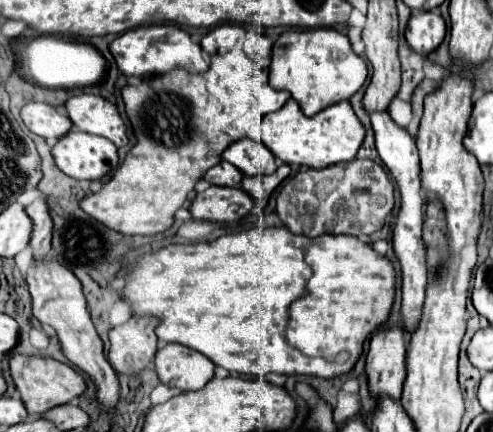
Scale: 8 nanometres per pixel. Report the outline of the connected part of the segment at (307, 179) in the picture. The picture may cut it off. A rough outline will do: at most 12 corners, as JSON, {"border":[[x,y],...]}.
{"border":[[373,160],[299,170],[275,212],[293,234],[383,228],[393,182]]}

